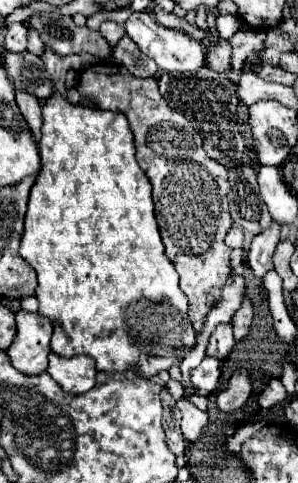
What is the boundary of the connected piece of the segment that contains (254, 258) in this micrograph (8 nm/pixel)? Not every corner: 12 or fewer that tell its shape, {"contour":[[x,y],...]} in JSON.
{"contour":[[280,223],[254,235],[248,265],[258,279],[274,267]]}

